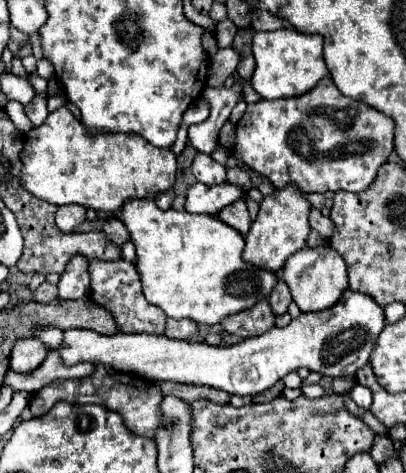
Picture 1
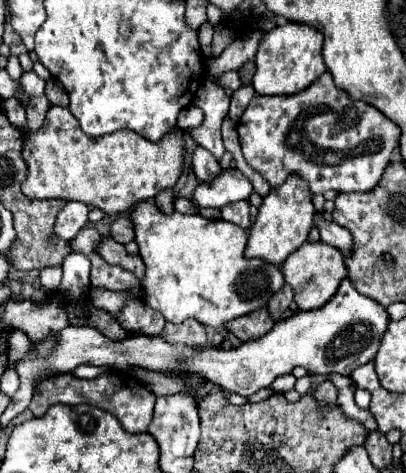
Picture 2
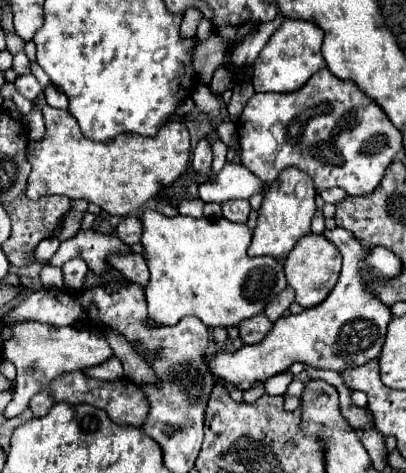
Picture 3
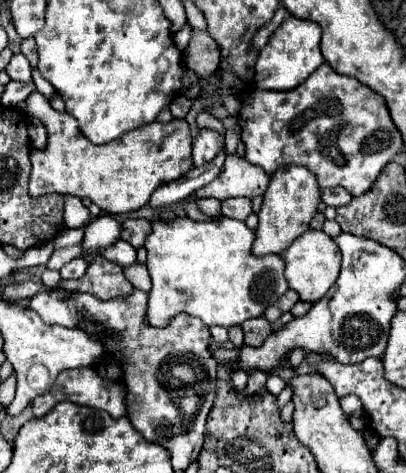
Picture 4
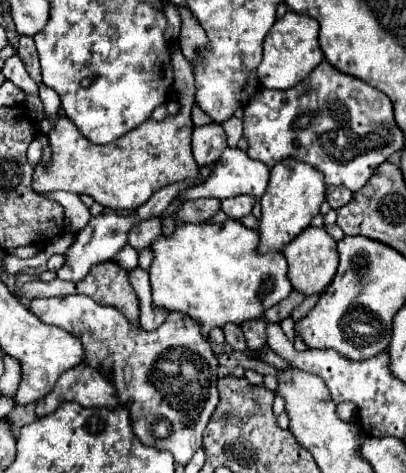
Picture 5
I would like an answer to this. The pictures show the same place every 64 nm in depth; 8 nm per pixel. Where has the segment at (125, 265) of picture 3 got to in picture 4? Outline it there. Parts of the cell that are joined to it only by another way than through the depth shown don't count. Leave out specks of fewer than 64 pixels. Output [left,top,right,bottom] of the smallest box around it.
[124,262,150,292]

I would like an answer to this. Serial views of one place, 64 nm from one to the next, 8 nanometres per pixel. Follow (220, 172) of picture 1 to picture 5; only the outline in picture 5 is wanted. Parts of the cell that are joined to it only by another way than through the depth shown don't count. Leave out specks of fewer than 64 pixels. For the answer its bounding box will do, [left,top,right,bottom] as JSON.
[192,124,226,166]

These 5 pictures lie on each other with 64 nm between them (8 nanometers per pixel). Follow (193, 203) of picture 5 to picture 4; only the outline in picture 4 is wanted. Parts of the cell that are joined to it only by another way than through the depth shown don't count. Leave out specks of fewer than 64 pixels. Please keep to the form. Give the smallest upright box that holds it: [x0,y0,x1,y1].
[198,198,220,218]

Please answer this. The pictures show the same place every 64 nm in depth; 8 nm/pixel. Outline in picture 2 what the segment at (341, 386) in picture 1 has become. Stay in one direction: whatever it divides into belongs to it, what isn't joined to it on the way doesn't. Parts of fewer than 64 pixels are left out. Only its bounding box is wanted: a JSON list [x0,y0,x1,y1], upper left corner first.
[312,380,338,404]

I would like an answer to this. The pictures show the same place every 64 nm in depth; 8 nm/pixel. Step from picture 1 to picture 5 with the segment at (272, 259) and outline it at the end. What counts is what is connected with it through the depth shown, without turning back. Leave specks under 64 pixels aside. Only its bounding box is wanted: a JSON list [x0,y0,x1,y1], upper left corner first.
[258,160,324,252]

